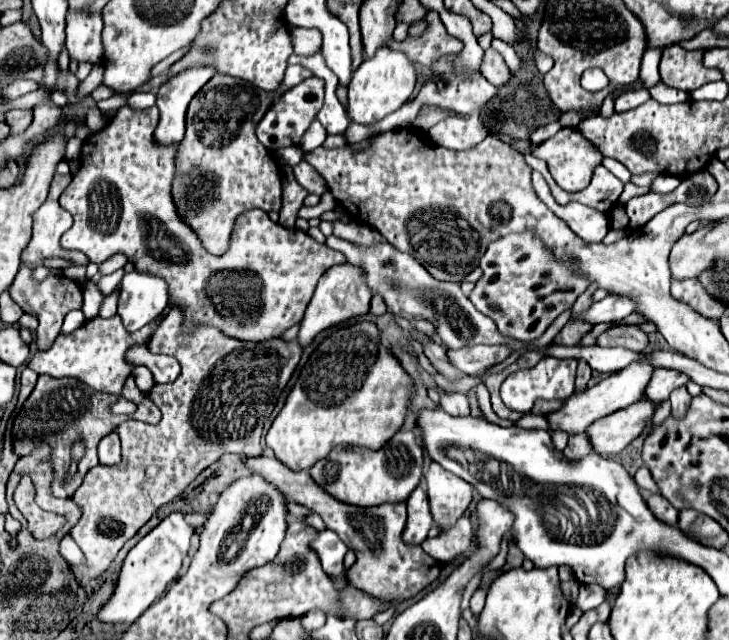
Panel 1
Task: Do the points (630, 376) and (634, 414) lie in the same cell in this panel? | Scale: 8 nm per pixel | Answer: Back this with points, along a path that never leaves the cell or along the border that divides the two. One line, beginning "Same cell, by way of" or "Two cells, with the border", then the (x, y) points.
Two cells, with the border (585, 433), (589, 425), (592, 425), (599, 419), (612, 415), (615, 411), (626, 409), (629, 405), (633, 405), (633, 403), (640, 400)

